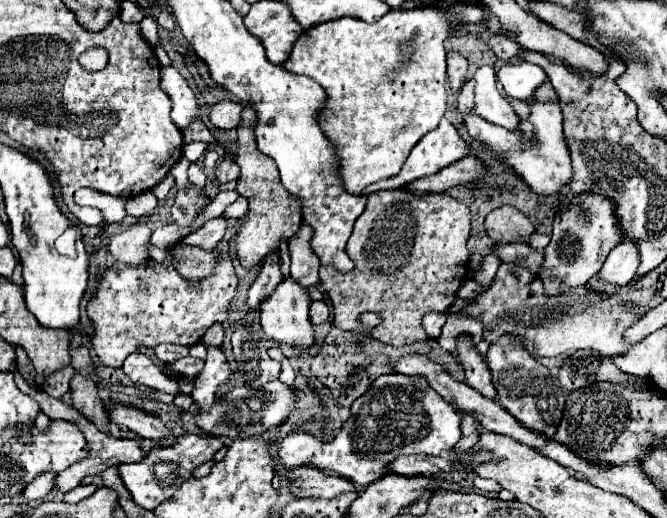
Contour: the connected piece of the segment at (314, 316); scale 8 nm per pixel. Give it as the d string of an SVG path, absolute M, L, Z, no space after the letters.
M311 302L311 308L309 308L309 314L311 314L311 322L313 324L323 324L329 320L329 306L325 302Z

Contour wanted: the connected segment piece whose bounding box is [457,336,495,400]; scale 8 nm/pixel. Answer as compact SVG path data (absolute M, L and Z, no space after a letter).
M459 336L457 338L457 350L461 358L461 366L465 370L465 384L469 384L473 390L483 394L485 398L495 398L495 386L491 382L489 368L481 360L481 356L473 348L471 336Z

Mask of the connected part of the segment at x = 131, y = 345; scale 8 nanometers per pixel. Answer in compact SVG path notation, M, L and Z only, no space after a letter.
M223 218L207 220L199 230L181 240L183 244L215 252L215 266L225 266L201 280L183 278L174 268L173 252L167 252L163 262L153 258L139 266L117 262L101 274L97 292L87 302L87 316L93 322L91 344L103 366L121 368L129 354L141 348L155 348L161 342L193 346L201 342L207 328L227 322L229 304L235 296L239 278L229 252L217 250L225 234L225 224Z

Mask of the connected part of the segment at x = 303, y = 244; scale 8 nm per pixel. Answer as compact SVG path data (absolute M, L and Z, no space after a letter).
M303 224L301 234L289 242L289 252L291 252L291 278L303 286L307 292L311 288L319 286L319 258L313 254L309 246L311 230Z

